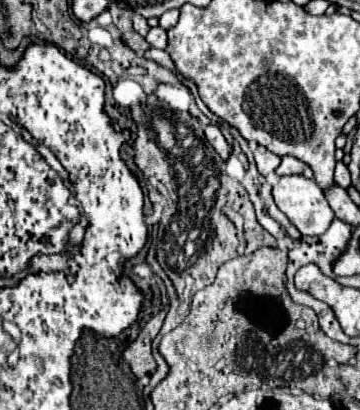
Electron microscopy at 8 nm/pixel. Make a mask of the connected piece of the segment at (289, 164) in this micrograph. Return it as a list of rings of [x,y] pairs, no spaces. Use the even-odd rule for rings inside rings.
[[[290,155],[282,157],[282,163],[276,169],[276,173],[278,175],[304,175],[308,179],[312,177],[312,169],[306,163],[302,163],[302,161],[298,161],[296,157],[290,157]]]

